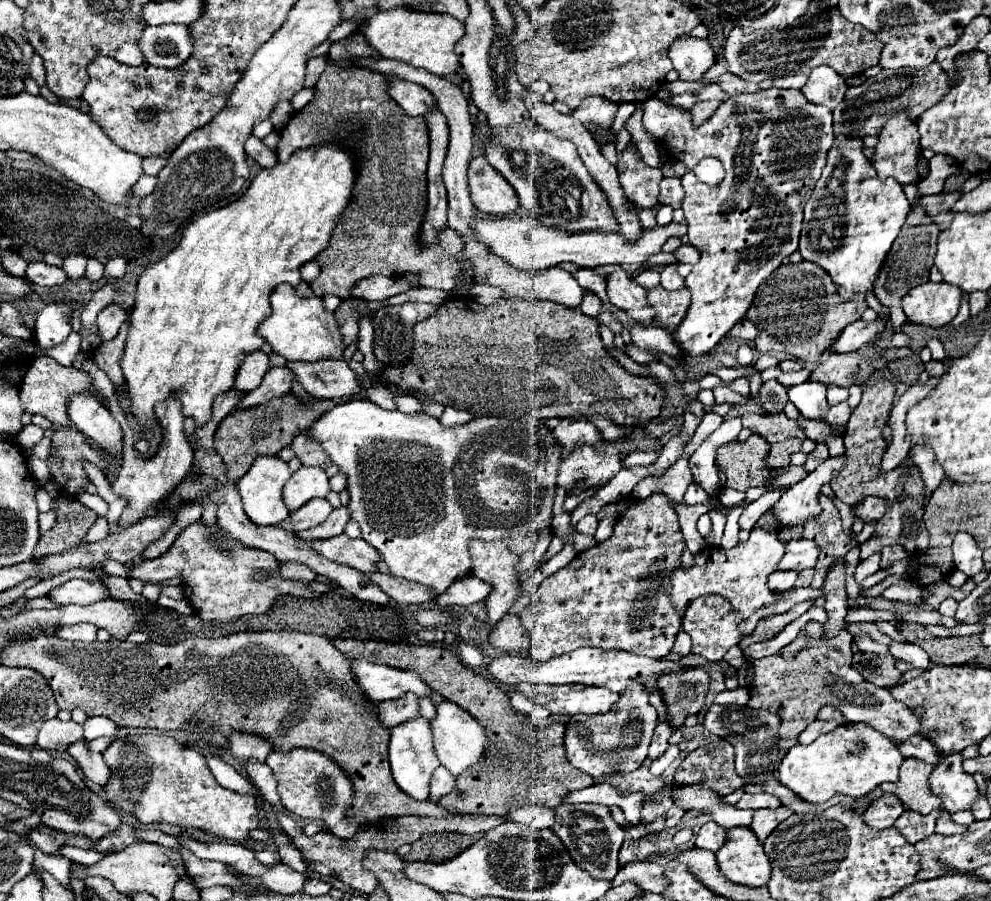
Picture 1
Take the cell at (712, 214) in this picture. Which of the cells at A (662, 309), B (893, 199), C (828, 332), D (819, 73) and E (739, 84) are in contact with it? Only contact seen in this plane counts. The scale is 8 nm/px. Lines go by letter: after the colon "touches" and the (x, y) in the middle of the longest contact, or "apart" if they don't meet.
A: touches (687, 309)
B: touches (812, 192)
C: touches (758, 288)
D: touches (814, 103)
E: touches (743, 92)

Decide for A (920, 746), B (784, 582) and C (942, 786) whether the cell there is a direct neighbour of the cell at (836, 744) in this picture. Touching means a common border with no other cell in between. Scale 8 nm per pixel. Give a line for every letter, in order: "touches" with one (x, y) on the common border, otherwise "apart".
A: touches (897, 748)
B: apart
C: apart

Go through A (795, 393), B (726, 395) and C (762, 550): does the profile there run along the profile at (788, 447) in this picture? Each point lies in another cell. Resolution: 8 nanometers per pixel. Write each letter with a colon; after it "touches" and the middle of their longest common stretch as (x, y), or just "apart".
A: apart
B: apart
C: apart

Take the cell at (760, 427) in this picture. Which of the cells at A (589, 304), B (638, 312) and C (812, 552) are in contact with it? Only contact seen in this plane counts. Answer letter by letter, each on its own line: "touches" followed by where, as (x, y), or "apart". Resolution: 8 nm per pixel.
A: apart
B: apart
C: apart

